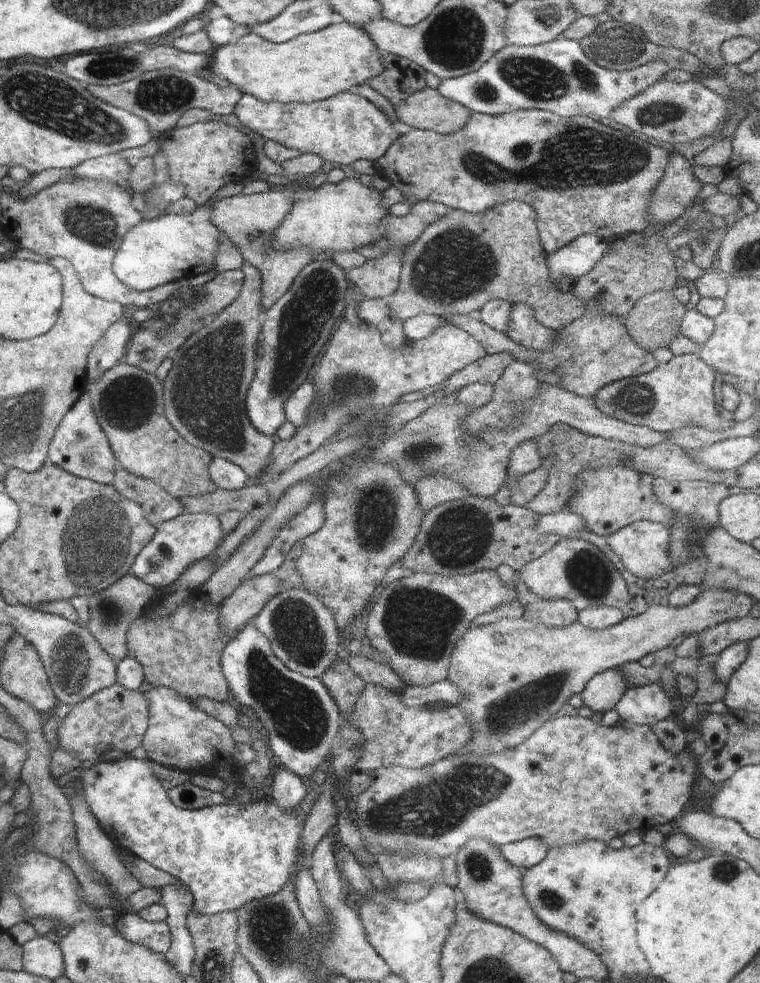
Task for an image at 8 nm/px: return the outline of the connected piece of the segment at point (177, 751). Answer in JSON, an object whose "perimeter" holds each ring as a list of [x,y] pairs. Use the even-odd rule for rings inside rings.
{"perimeter":[[[145,687],[144,696],[149,705],[149,723],[143,737],[142,745],[148,753],[147,759],[150,762],[160,763],[162,765],[176,766],[177,769],[184,770],[186,773],[206,773],[213,776],[241,776],[247,777],[246,764],[240,764],[232,752],[234,744],[234,732],[226,727],[216,718],[206,713],[204,709],[198,708],[194,701],[181,696],[176,690],[167,687]]]}

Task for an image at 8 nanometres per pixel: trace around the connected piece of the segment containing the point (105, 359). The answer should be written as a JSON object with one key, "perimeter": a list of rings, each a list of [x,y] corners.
{"perimeter":[[[120,318],[108,328],[104,338],[92,348],[86,364],[88,381],[96,382],[107,370],[124,360],[124,347],[134,329],[127,318]]]}

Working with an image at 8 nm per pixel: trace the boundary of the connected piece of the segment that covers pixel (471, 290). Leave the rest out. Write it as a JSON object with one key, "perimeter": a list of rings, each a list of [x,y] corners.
{"perimeter":[[[512,200],[498,204],[498,206],[494,206],[494,208],[490,208],[486,212],[478,212],[476,214],[470,214],[464,212],[464,210],[450,210],[449,215],[446,215],[434,224],[430,224],[421,238],[416,243],[413,243],[405,252],[404,262],[401,264],[401,284],[397,292],[389,299],[390,308],[404,322],[414,319],[414,316],[422,316],[423,313],[441,318],[444,318],[444,316],[468,316],[471,312],[480,311],[490,300],[496,299],[502,300],[511,306],[514,306],[514,304],[530,304],[530,308],[534,308],[535,320],[539,320],[539,323],[544,328],[548,328],[548,330],[564,328],[572,320],[580,318],[584,314],[586,306],[584,306],[584,302],[580,298],[576,298],[576,294],[572,294],[571,291],[560,291],[552,285],[552,282],[548,281],[549,269],[547,268],[547,260],[544,255],[545,252],[542,250],[542,244],[540,244],[540,238],[538,238],[536,215],[534,214],[534,208],[530,208],[530,204],[522,204]]]}

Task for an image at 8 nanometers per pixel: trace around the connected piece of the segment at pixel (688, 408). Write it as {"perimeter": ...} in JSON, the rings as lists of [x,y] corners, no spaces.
{"perimeter":[[[696,354],[673,356],[672,360],[660,364],[652,372],[608,384],[597,392],[595,405],[611,418],[643,425],[657,432],[672,433],[692,425],[709,432],[727,430],[735,421],[721,418],[716,410],[713,384],[717,377],[715,371]]]}

